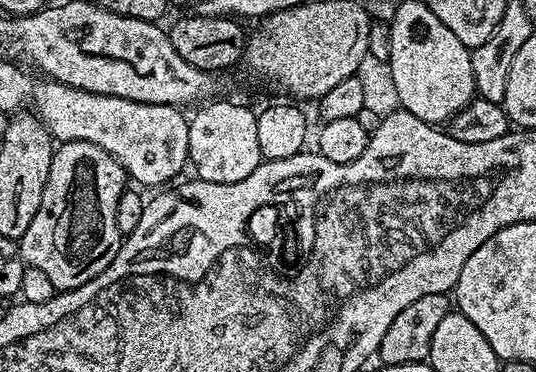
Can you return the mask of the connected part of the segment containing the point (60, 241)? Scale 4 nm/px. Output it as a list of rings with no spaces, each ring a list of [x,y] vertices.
[[[62,142],[53,149],[51,158],[51,170],[48,171],[47,185],[44,186],[43,198],[40,200],[39,209],[36,210],[35,217],[28,225],[28,230],[24,231],[21,239],[17,241],[18,252],[22,255],[22,262],[27,269],[39,272],[48,283],[54,287],[54,290],[65,290],[68,288],[79,288],[84,286],[84,282],[88,282],[92,278],[96,278],[105,268],[112,262],[112,258],[116,258],[116,254],[120,250],[122,240],[116,226],[116,202],[120,202],[120,194],[127,191],[128,177],[126,169],[120,166],[120,162],[116,162],[116,158],[112,158],[112,154],[108,154],[108,150],[104,150],[100,146],[92,146],[92,142]]]

